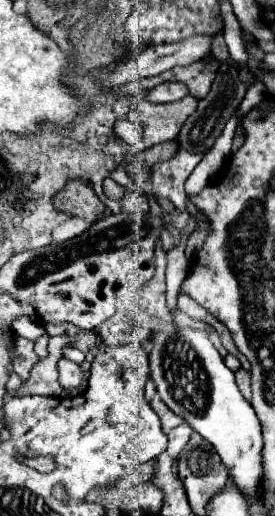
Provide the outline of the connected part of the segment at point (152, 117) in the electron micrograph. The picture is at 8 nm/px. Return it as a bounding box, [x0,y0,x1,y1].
[126,95,198,147]

